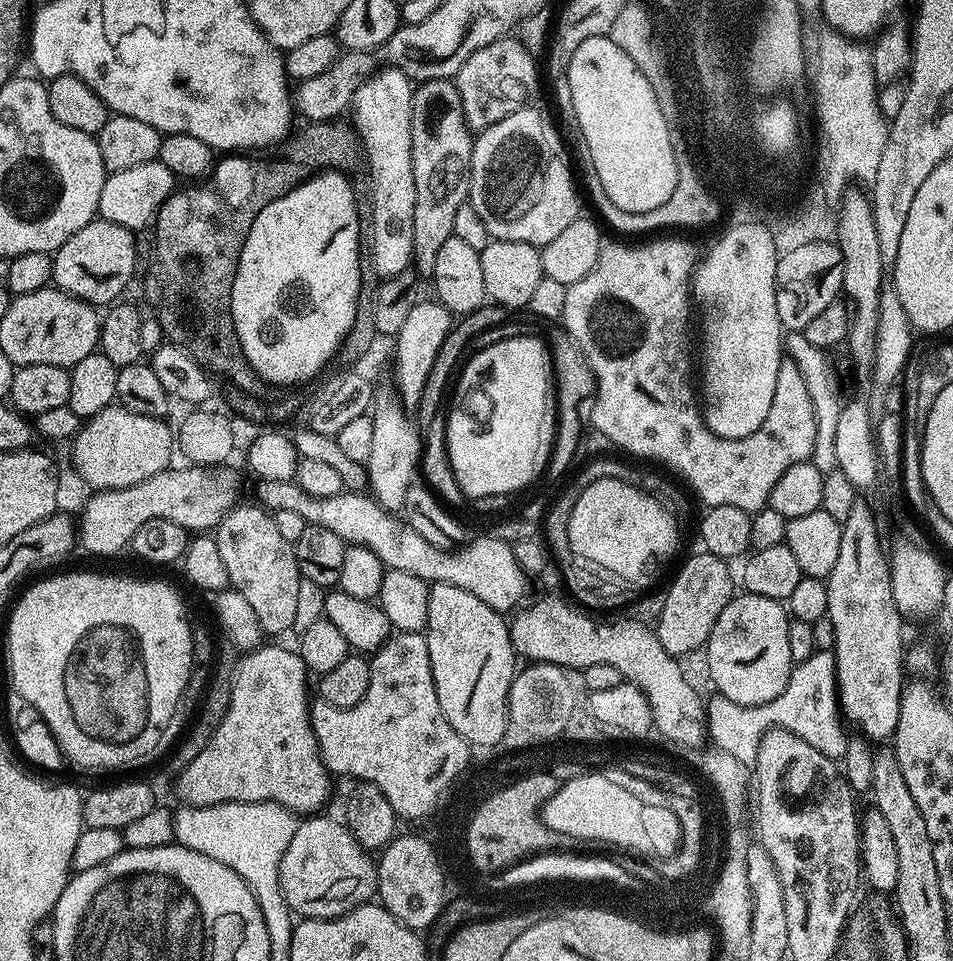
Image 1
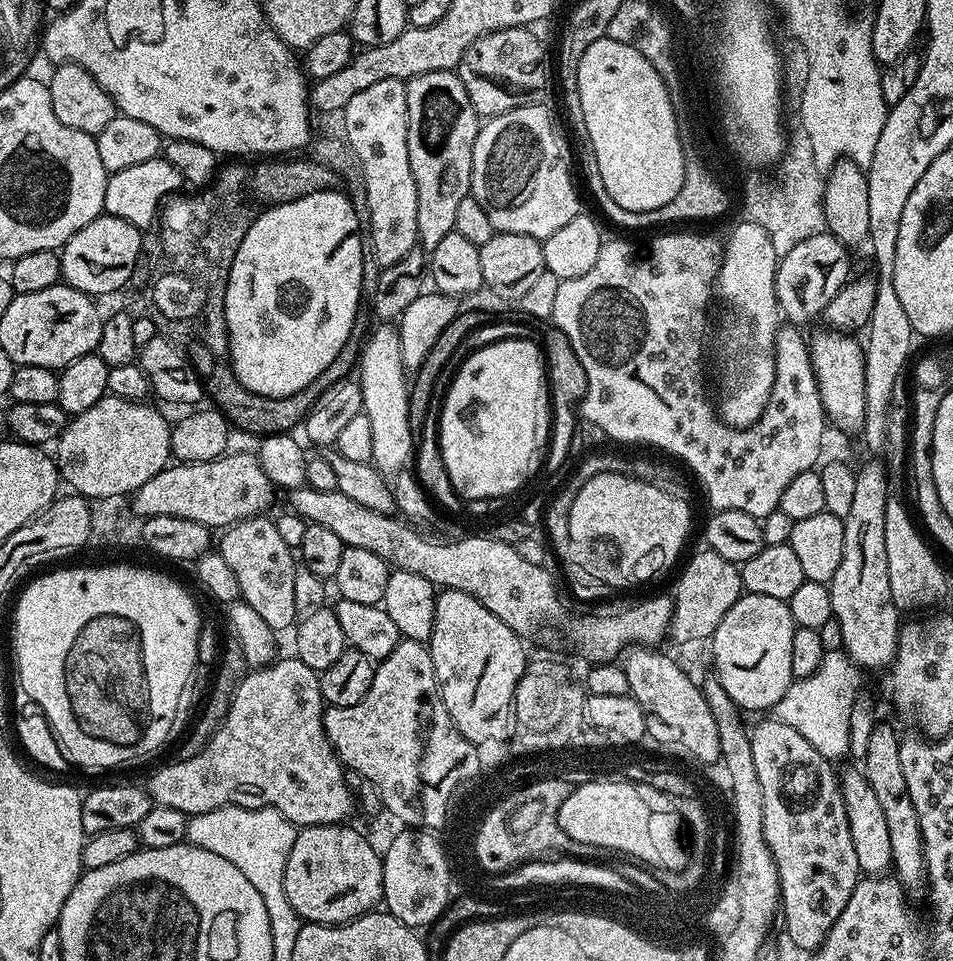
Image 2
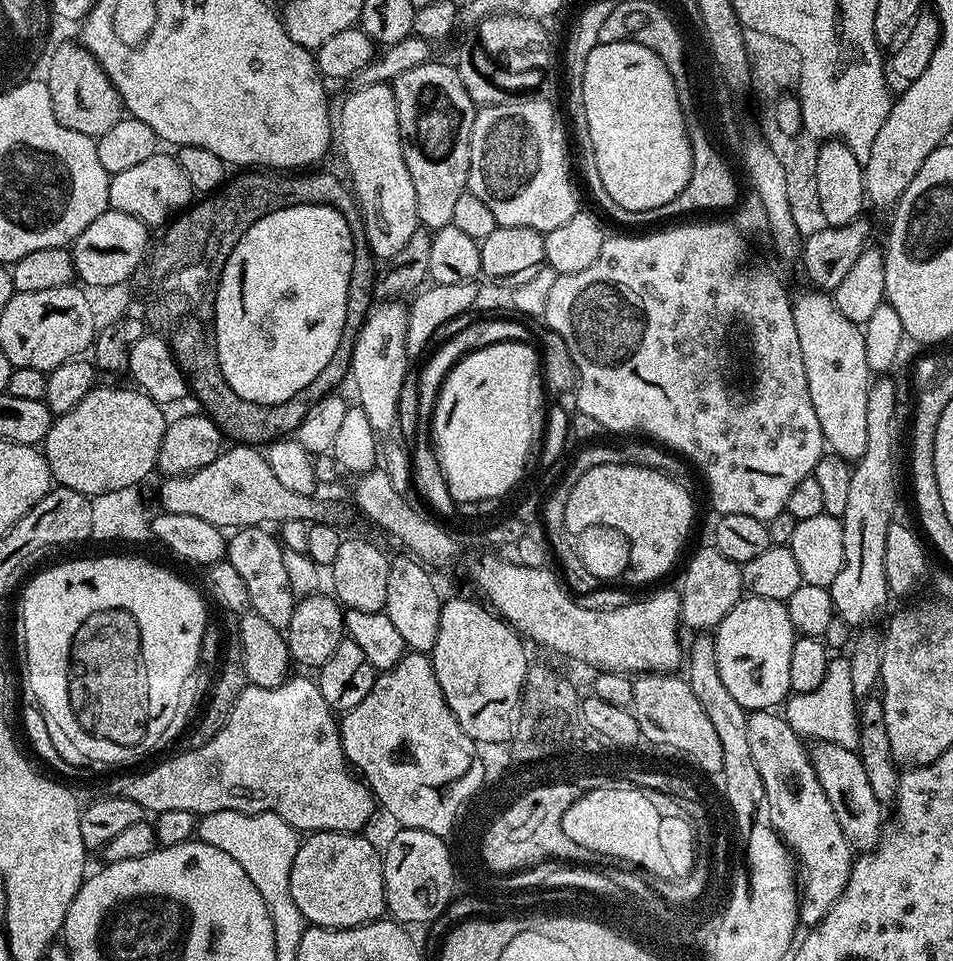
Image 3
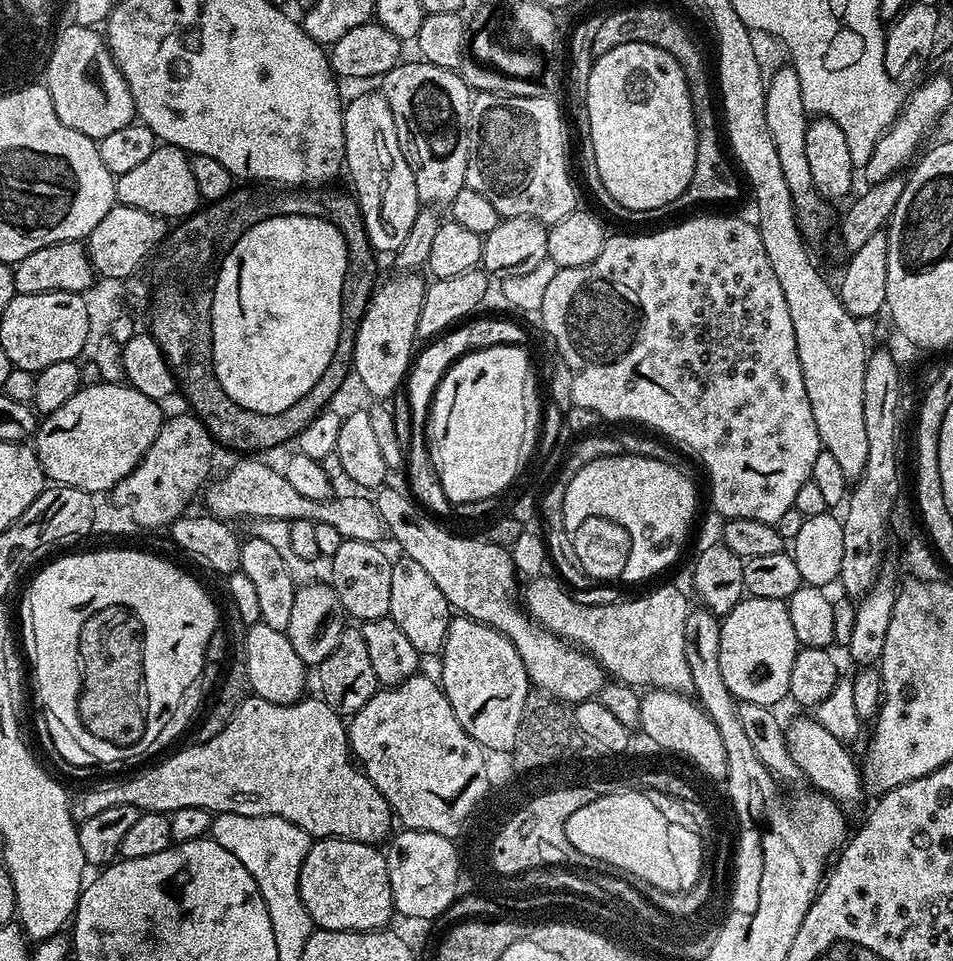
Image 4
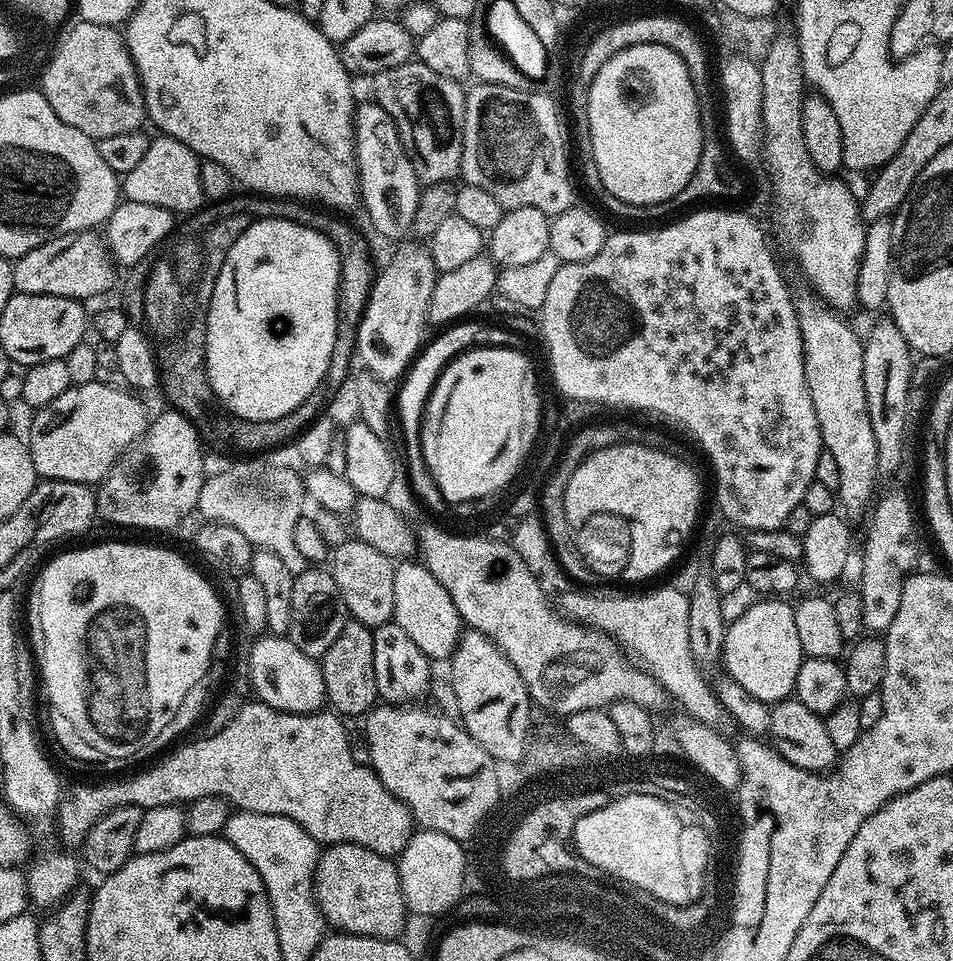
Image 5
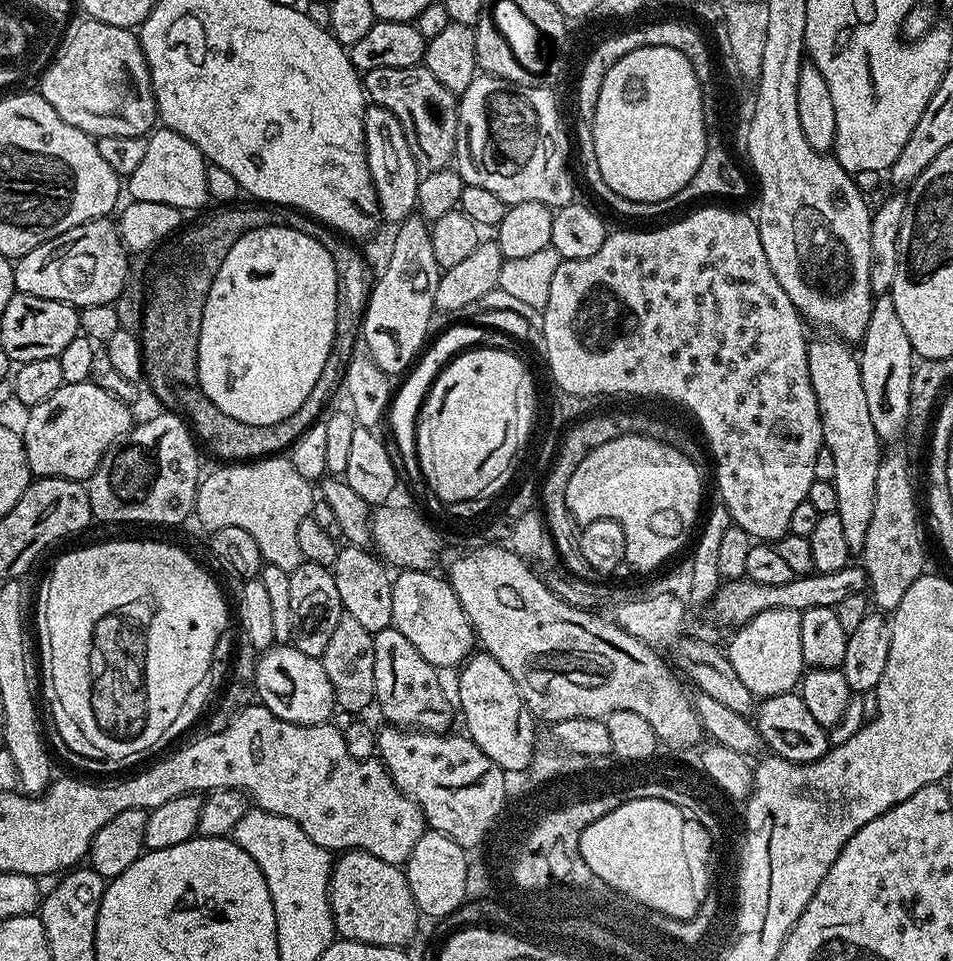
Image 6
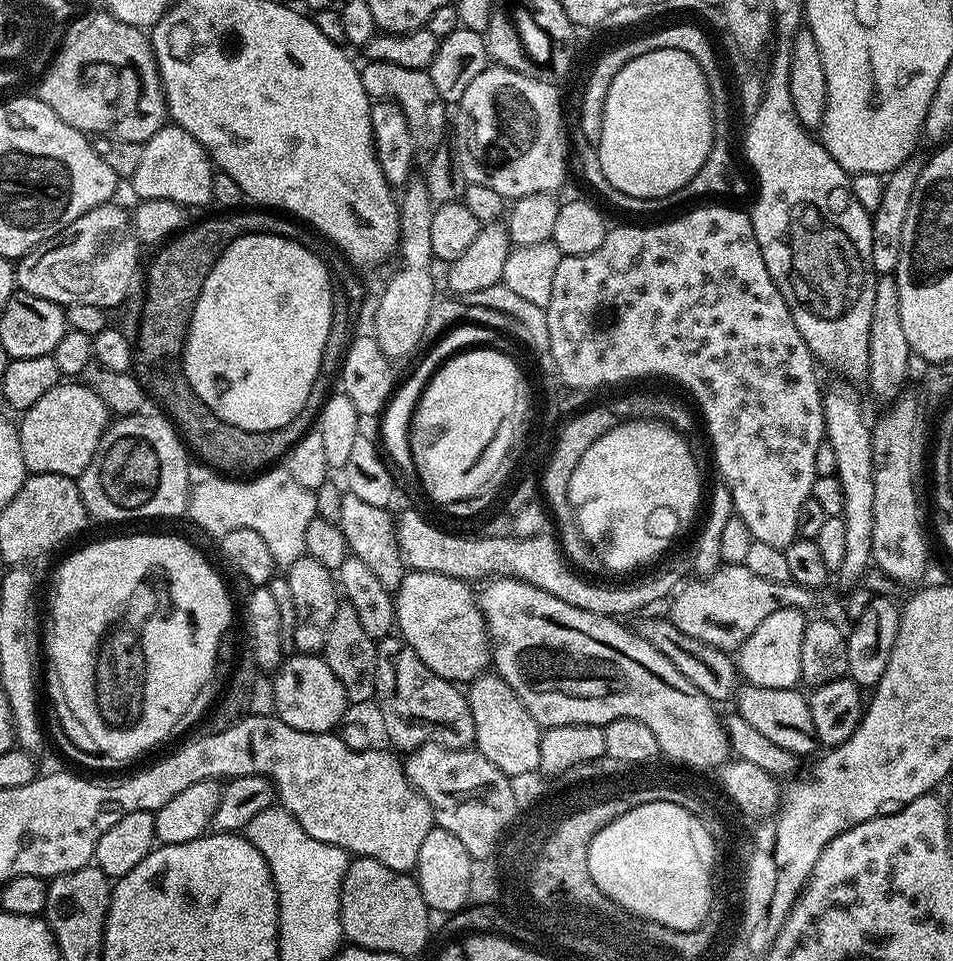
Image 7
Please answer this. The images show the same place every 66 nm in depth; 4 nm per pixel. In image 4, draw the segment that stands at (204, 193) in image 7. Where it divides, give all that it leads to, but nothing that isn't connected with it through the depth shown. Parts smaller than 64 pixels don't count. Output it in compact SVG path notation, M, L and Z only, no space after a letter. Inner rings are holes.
M161 143L150 158L144 159L134 170L115 177L115 181L119 203L163 216L168 222L179 222L191 216L202 204L194 174L190 170L189 153L175 148L173 144Z

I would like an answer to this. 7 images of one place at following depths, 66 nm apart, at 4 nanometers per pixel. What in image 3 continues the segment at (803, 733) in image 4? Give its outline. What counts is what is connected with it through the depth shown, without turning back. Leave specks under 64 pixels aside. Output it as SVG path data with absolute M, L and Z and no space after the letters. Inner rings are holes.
M821 740L811 745L810 755L814 774L818 774L818 782L822 782L822 790L826 790L830 806L834 806L834 814L838 818L838 826L842 826L846 842L857 853L871 852L880 841L886 816L880 813L883 812L882 806L878 798L874 798L874 790L870 787L870 778L866 778L866 766L862 766L859 751Z

